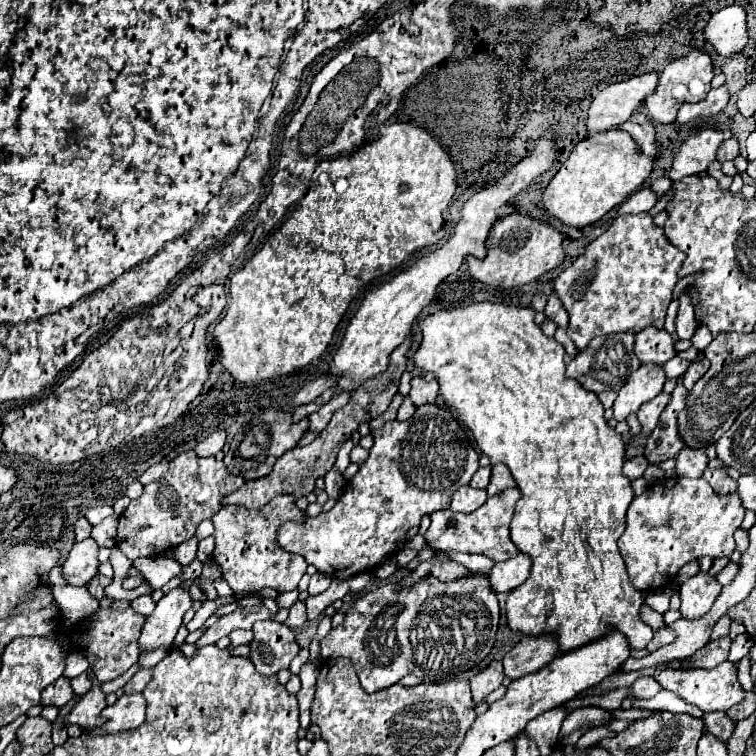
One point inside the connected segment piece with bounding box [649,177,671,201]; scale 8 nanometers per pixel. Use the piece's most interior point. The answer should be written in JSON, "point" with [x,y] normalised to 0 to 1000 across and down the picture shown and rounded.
{"point":[873,246]}

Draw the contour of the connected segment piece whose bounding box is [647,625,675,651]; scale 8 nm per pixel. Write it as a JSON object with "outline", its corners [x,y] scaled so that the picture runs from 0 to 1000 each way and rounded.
{"outline":[[[877,827],[874,832],[866,832],[866,835],[864,835],[864,845],[858,848],[856,861],[869,861],[872,856],[882,853],[882,851],[885,851],[885,848],[890,848],[890,845],[893,845],[893,837],[890,837],[882,827]]]}

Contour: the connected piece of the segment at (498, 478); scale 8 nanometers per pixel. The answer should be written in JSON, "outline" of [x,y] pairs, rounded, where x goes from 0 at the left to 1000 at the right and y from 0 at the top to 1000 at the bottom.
{"outline":[[[657,612],[657,615],[649,618],[649,636],[644,642],[647,655],[657,655],[657,652],[663,652],[663,649],[668,649],[673,644],[681,644],[681,642],[684,639],[681,639],[681,634],[679,634],[679,628],[676,628],[671,615]]]}

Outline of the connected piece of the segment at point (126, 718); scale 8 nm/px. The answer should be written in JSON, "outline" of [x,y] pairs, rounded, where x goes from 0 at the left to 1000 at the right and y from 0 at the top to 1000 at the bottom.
{"outline":[[[173,917],[173,919],[160,919],[152,933],[144,933],[136,940],[136,948],[142,956],[134,964],[112,964],[112,970],[134,972],[134,970],[155,970],[165,964],[179,964],[192,954],[192,922],[189,917]]]}

